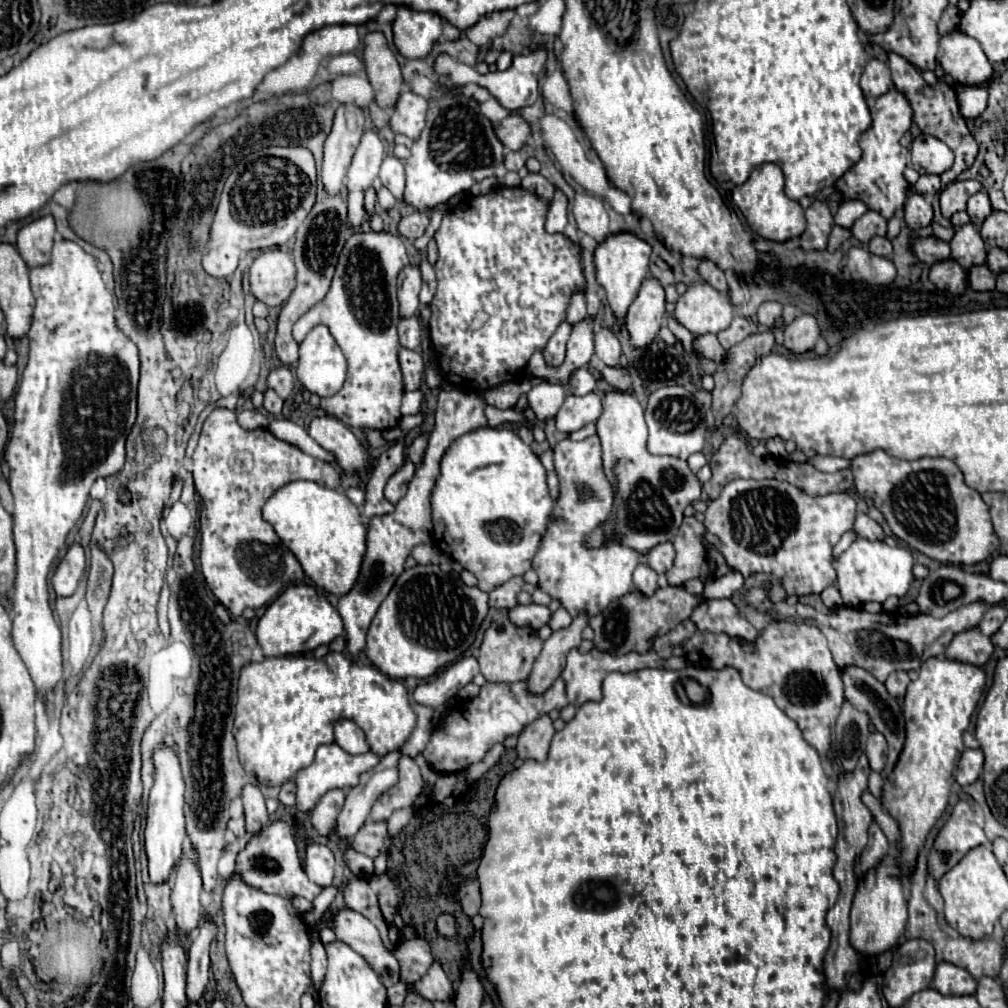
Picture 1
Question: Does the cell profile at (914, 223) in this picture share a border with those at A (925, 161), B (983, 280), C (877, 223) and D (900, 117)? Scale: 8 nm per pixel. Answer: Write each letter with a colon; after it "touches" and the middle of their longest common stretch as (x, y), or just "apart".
A: apart
B: apart
C: apart
D: touches (905, 201)

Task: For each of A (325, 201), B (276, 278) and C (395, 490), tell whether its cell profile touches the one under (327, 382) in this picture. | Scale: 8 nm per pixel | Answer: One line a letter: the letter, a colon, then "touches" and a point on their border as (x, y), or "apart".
A: touches (298, 355)
B: apart
C: apart

